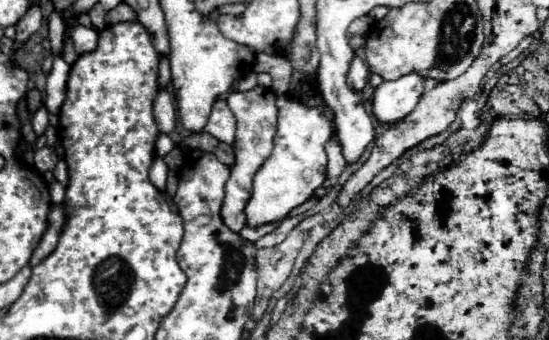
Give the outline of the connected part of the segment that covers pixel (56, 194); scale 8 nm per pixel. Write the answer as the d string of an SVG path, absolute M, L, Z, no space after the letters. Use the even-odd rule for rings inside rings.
M54 181L49 184L49 193L51 197L51 202L53 204L60 204L64 200L66 188L58 181Z

